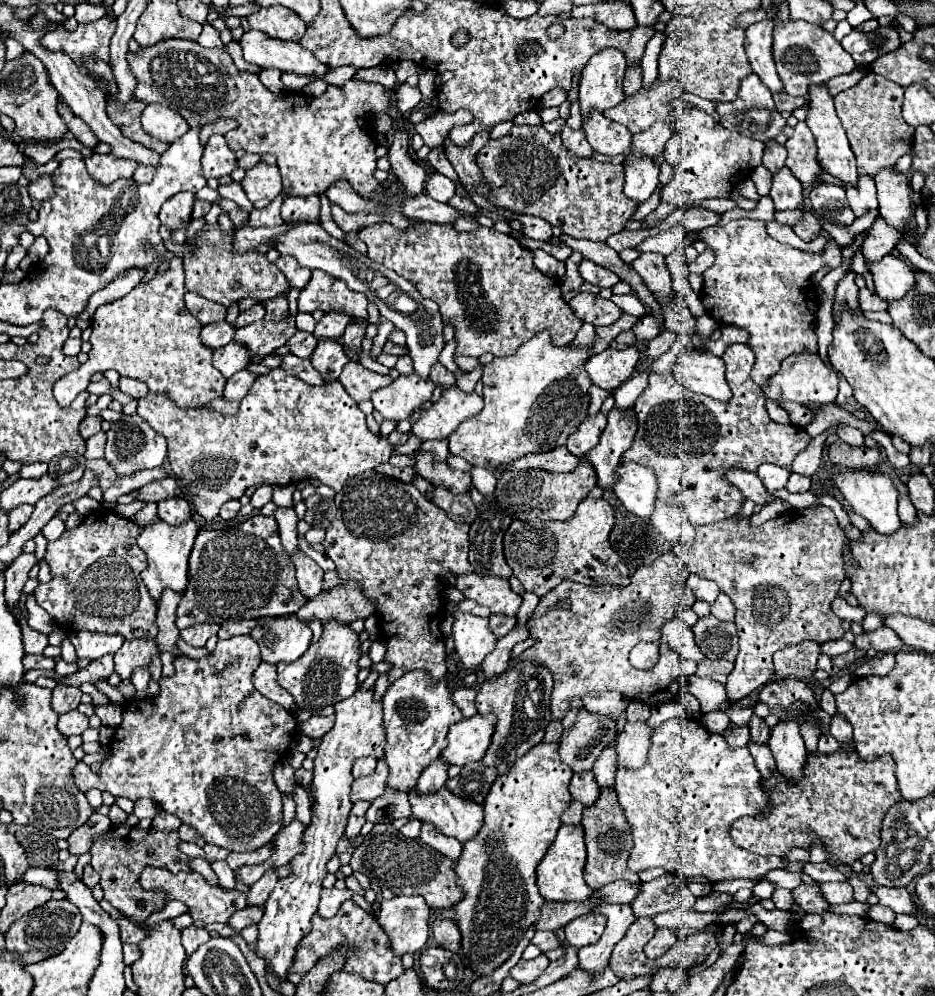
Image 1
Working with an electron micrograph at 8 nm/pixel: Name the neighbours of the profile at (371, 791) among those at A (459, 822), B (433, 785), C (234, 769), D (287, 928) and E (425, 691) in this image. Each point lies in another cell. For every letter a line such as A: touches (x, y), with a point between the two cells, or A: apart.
A: apart
B: apart
C: apart
D: touches (350, 791)
E: touches (389, 771)

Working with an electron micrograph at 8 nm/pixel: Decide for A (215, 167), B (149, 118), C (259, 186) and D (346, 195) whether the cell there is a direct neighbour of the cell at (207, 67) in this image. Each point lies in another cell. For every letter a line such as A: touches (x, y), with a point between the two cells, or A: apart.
A: touches (228, 144)
B: touches (171, 109)
C: touches (281, 177)
D: touches (349, 183)

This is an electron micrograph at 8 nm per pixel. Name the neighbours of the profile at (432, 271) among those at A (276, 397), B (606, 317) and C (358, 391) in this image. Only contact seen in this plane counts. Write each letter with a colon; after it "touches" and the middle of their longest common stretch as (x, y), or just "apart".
A: apart
B: touches (574, 313)
C: apart

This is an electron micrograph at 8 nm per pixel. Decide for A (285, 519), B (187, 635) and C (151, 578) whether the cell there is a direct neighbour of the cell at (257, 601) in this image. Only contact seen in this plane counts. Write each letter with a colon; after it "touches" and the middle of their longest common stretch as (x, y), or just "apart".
A: touches (280, 538)
B: touches (200, 623)
C: touches (188, 564)

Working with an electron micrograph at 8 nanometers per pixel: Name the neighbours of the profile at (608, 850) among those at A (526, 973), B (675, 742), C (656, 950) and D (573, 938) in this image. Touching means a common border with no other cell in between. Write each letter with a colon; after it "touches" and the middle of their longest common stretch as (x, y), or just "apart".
A: apart
B: touches (630, 832)
C: apart
D: apart

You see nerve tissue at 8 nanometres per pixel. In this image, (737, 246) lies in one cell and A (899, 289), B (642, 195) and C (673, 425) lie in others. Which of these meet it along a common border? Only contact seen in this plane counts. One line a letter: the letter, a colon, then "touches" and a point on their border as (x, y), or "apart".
A: apart
B: apart
C: touches (753, 365)

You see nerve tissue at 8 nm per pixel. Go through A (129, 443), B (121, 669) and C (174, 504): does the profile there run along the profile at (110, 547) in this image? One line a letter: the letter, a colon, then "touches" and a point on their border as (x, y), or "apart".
A: apart
B: touches (140, 638)
C: apart

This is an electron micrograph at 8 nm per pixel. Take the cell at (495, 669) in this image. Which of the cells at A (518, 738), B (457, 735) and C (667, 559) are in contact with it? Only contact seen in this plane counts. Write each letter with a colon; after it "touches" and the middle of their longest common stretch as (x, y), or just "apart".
A: touches (499, 676)
B: apart
C: touches (527, 630)

